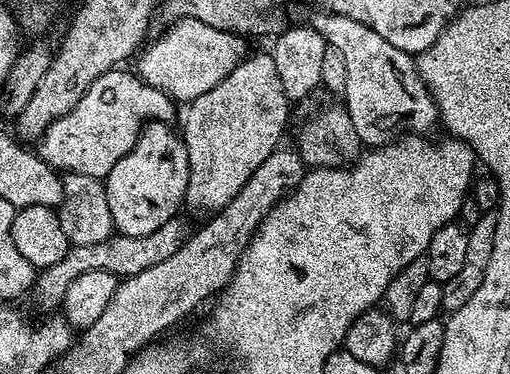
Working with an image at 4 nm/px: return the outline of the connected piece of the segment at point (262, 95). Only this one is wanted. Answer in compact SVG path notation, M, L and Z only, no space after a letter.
M249 53L247 58L243 58L222 80L222 84L210 88L202 96L198 96L192 102L187 103L184 114L184 130L182 137L184 147L188 153L188 183L184 200L187 209L201 210L204 216L211 215L213 212L226 208L234 196L254 176L258 164L266 160L266 156L273 154L281 145L280 137L284 134L284 129L288 126L288 106L290 100L286 92L282 92L282 80L278 80L278 68L274 68L274 60L271 53L256 54Z

